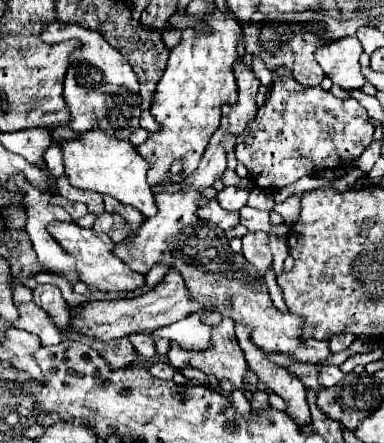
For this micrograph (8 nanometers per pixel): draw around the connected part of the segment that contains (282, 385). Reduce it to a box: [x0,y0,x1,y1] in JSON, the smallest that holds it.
[236,323,310,427]

